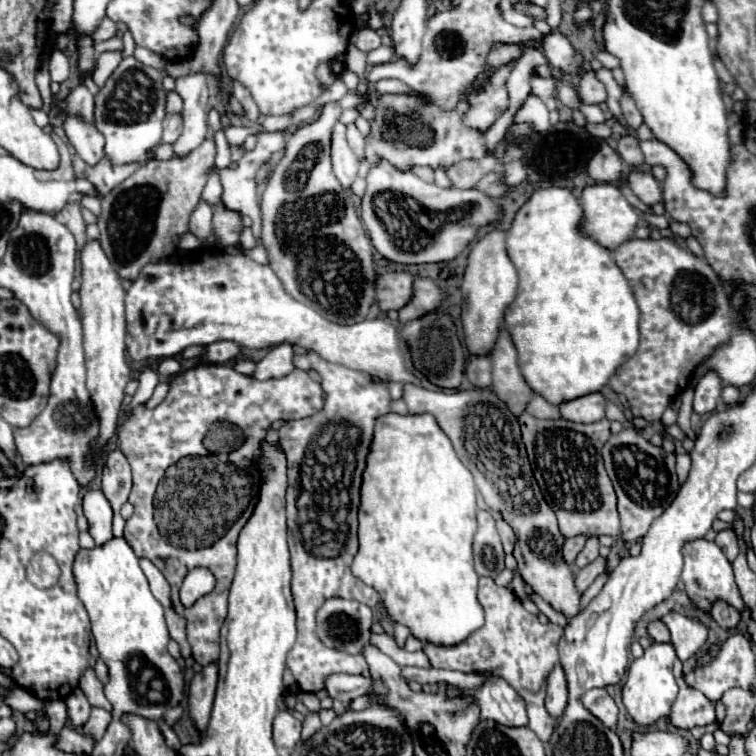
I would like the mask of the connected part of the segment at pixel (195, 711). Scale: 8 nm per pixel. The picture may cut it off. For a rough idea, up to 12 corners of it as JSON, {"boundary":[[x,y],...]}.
{"boundary":[[217,662],[189,684],[189,712],[203,732],[209,724]]}

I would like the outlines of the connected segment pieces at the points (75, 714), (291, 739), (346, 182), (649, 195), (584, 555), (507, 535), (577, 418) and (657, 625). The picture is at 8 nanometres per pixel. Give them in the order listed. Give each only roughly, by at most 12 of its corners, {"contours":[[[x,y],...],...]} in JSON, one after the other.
{"contours":[[[81,688],[67,698],[71,726],[81,728],[91,704]],[[289,710],[273,720],[277,748],[299,742],[301,722]],[[345,126],[331,136],[333,172],[343,188],[357,176],[357,158]],[[633,170],[629,186],[653,206],[661,202],[661,186],[649,172]],[[589,536],[575,566],[585,568],[599,556],[597,536]],[[497,518],[497,530],[507,554],[513,552],[515,534],[511,526]],[[599,392],[561,402],[561,418],[597,422],[605,418]],[[659,620],[647,626],[655,642],[671,640],[667,626]]]}

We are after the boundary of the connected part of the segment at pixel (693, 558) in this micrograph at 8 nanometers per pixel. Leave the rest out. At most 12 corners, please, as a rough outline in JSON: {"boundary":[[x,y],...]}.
{"boundary":[[705,538],[683,546],[685,592],[701,610],[743,612],[731,562]]}

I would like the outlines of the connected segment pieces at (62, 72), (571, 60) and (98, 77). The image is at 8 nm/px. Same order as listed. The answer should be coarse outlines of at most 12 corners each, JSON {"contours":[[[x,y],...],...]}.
{"contours":[[[55,50],[49,62],[53,82],[65,82],[69,76],[69,60]],[[559,30],[543,34],[547,62],[575,72],[583,56]],[[117,50],[99,54],[93,82],[103,86],[123,56]]]}

